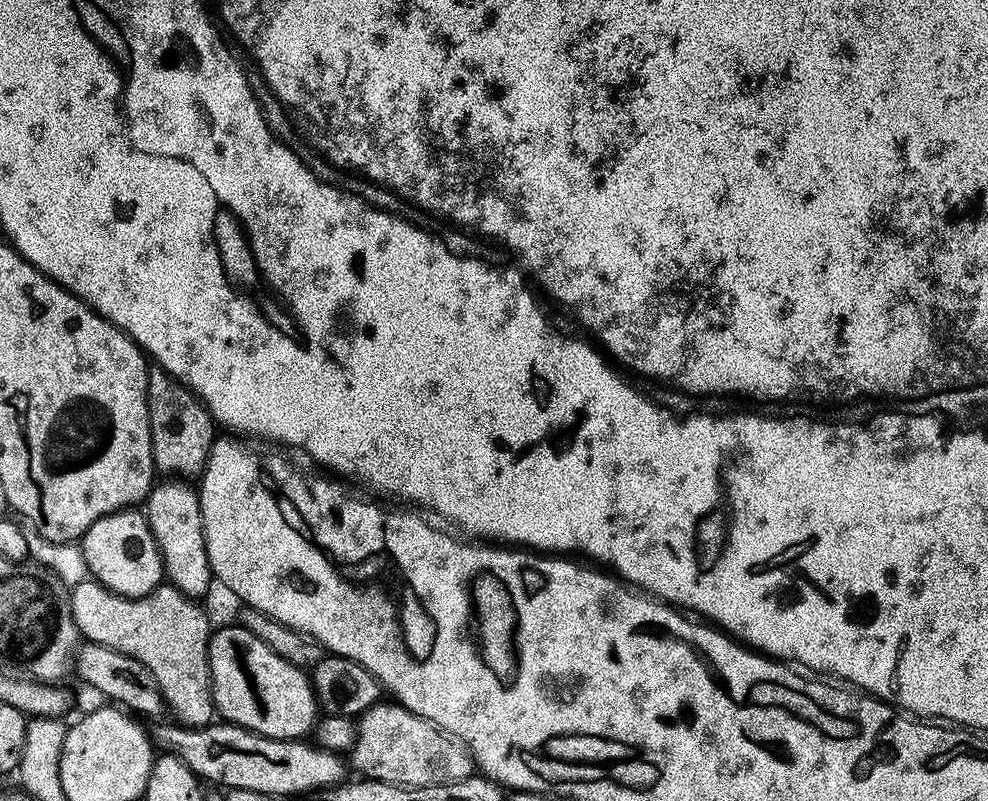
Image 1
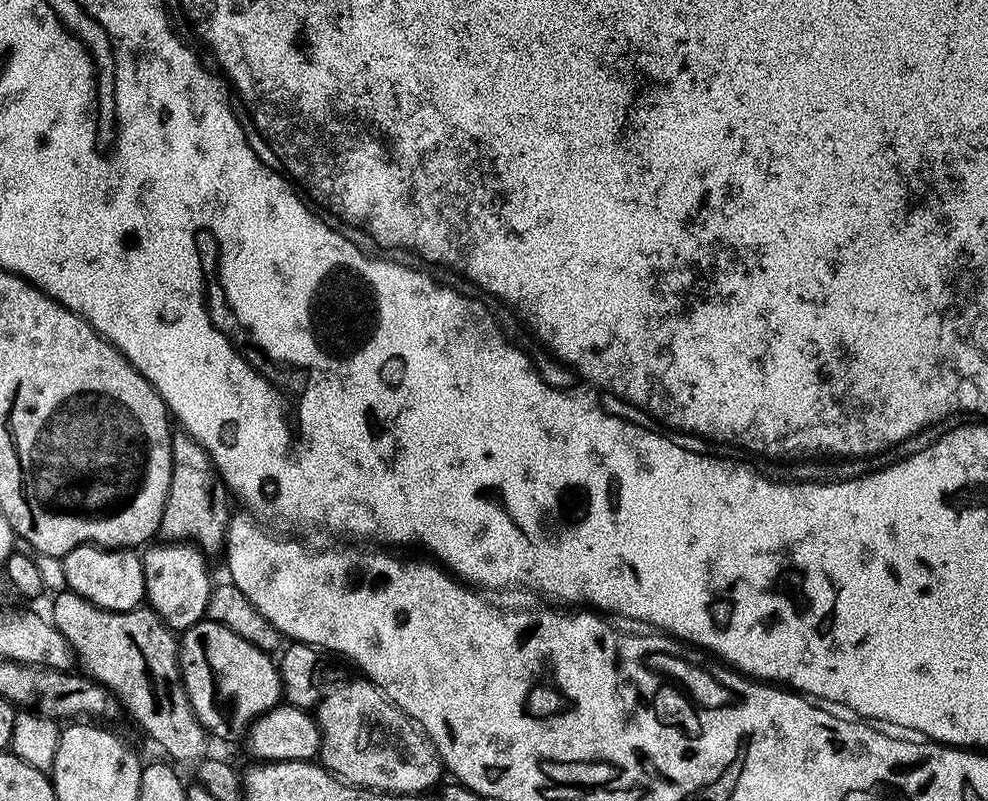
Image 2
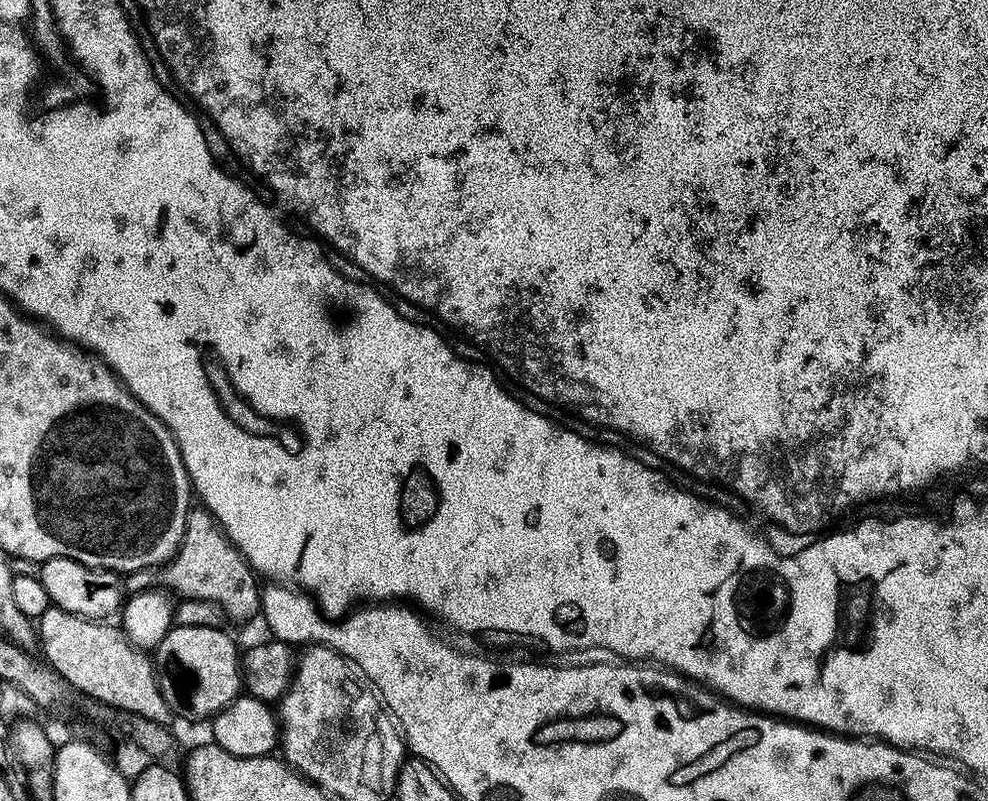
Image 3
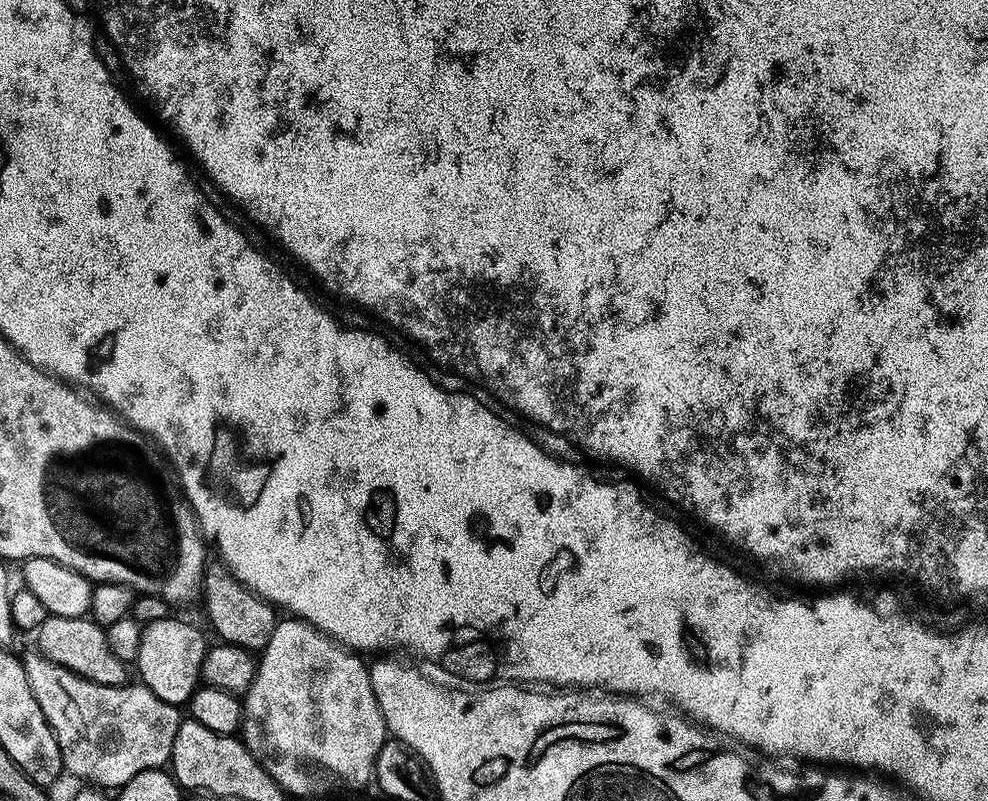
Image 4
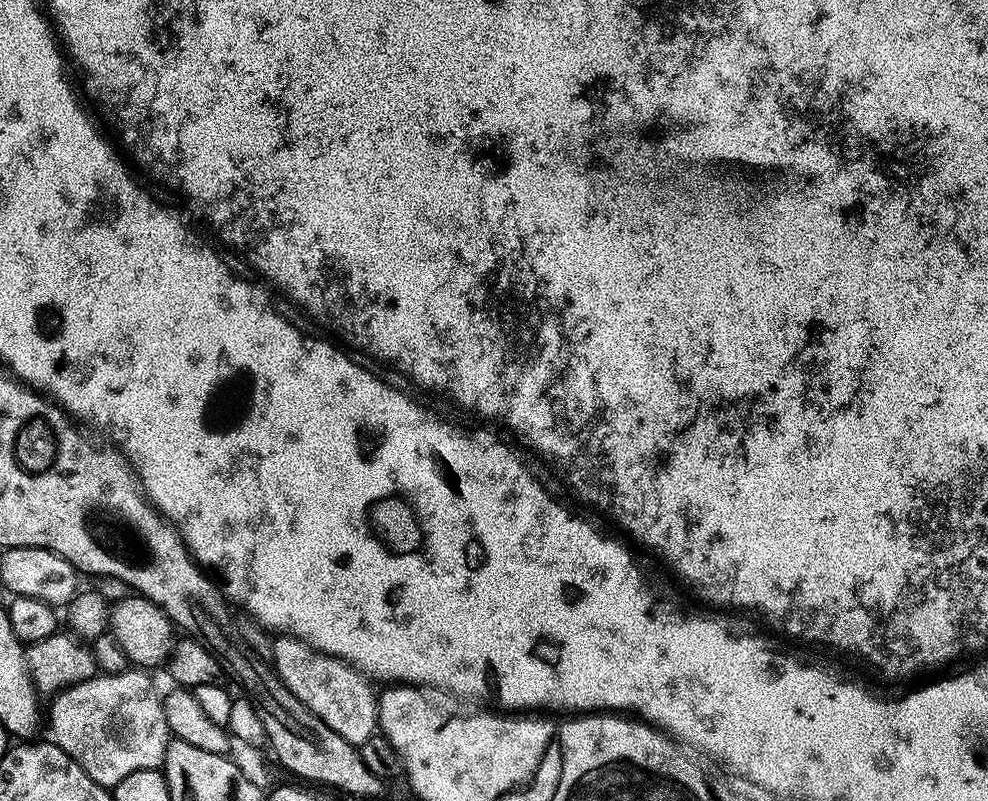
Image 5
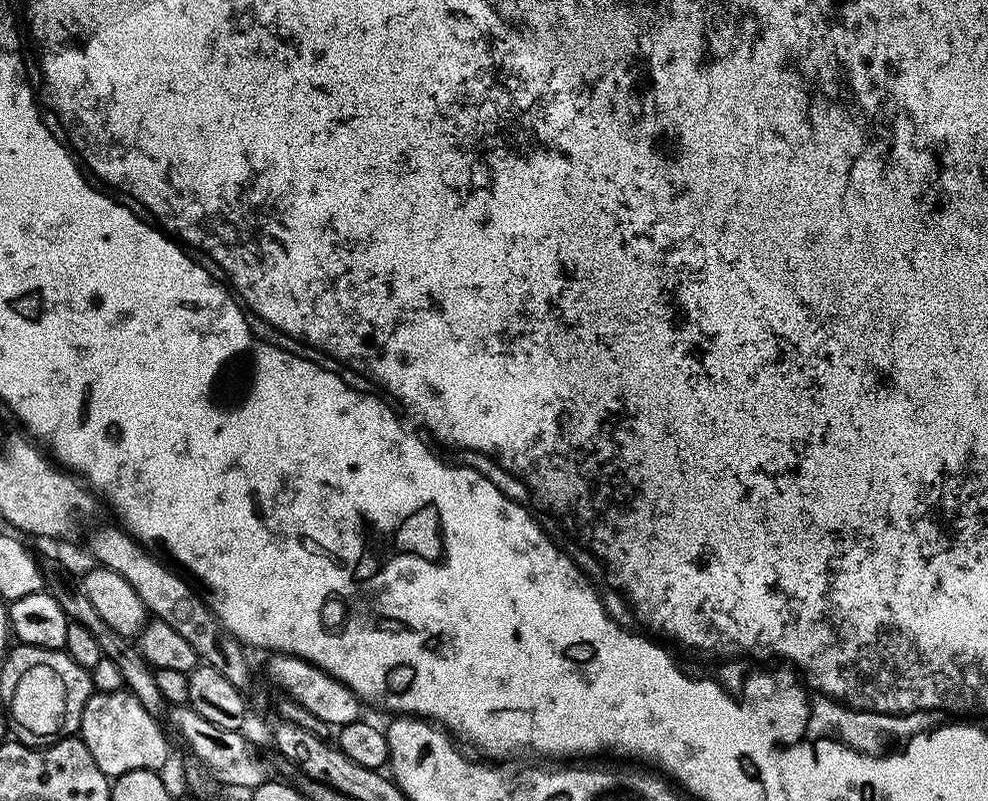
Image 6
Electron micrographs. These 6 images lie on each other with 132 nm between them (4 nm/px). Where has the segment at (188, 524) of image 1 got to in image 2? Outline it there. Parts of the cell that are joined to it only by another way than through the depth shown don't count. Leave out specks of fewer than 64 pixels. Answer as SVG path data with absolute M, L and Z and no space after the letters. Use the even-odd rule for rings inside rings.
M159 542L145 547L143 580L145 601L152 611L175 632L183 632L207 615L213 583L205 553L187 542Z

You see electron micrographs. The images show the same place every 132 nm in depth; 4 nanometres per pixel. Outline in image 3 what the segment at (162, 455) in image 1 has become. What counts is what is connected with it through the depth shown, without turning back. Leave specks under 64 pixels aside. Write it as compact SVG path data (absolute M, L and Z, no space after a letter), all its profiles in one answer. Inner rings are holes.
M192 506L188 510L186 530L182 534L180 549L159 568L143 568L137 572L127 573L123 577L122 587L128 594L161 589L176 598L214 602L214 606L221 608L229 621L233 620L236 624L244 624L247 620L254 619L255 616L257 619L260 612L262 588L261 585L256 585L256 580L258 581L257 573L253 572L252 567L248 565L247 558L234 547L232 539L224 533L224 529L210 515L208 509L203 506Z

